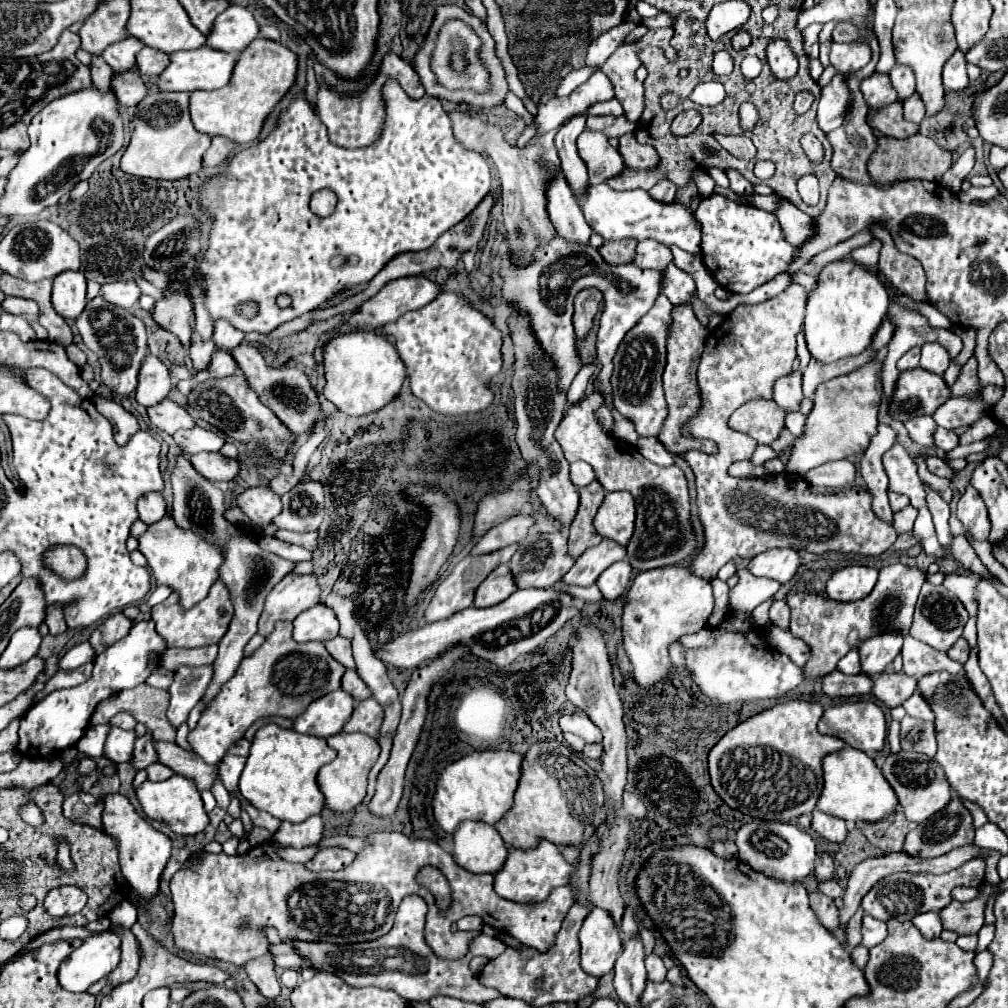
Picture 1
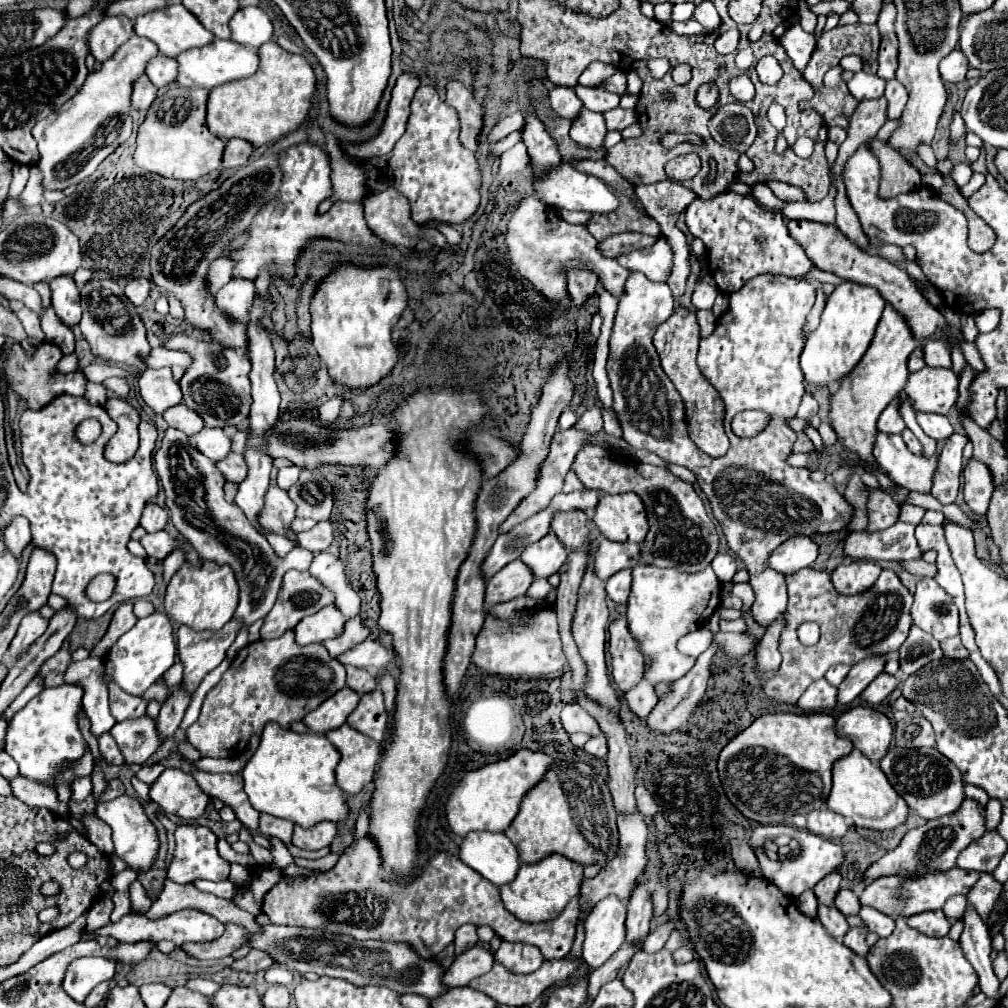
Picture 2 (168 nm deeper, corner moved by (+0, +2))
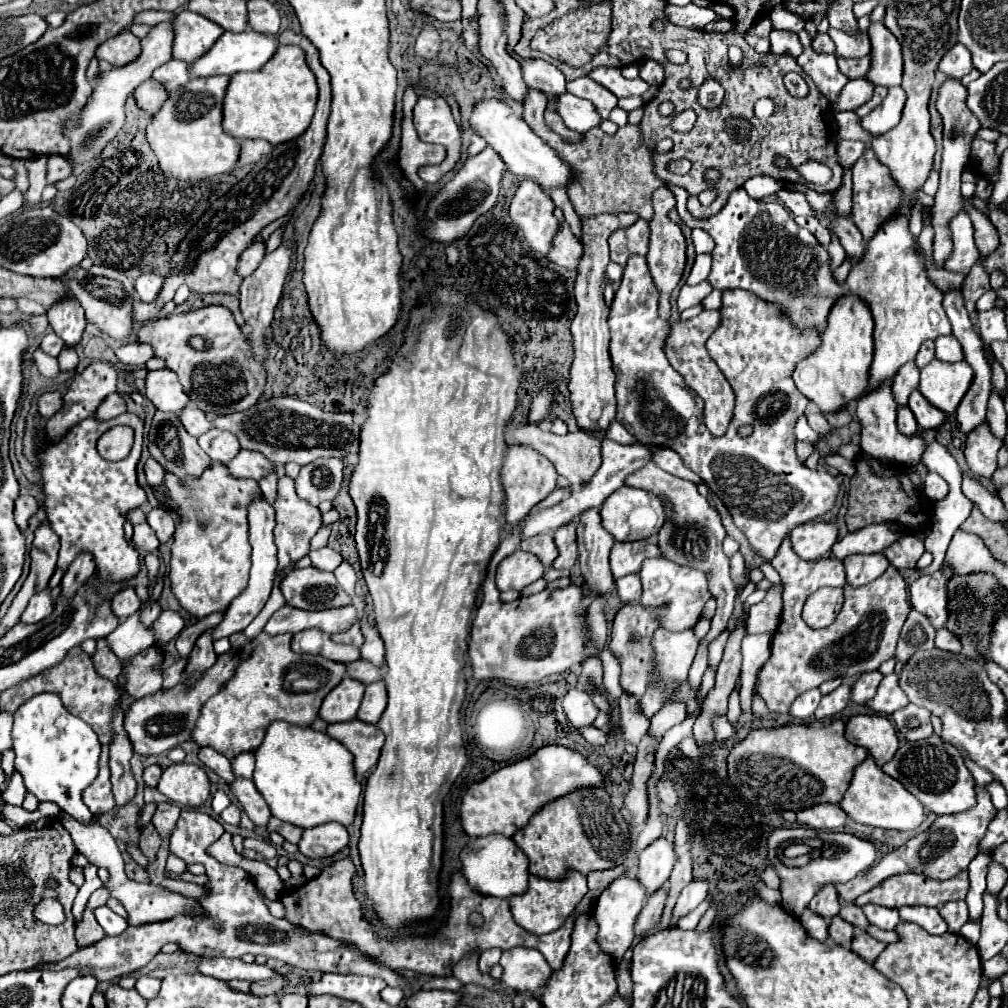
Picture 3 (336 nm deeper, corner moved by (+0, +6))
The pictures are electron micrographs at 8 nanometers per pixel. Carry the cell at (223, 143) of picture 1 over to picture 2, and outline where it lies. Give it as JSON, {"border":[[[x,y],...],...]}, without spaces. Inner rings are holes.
{"border":[[[232,138],[226,142],[224,154],[222,154],[222,168],[238,168],[244,166],[252,154],[254,146],[246,140],[240,138]]]}

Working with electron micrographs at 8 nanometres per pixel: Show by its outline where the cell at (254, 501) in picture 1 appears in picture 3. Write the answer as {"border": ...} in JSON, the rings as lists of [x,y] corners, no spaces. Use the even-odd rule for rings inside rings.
{"border":[[[284,476],[278,480],[278,500],[274,504],[276,510],[276,528],[274,528],[274,542],[278,546],[278,572],[284,580],[288,572],[294,570],[296,562],[310,552],[310,538],[316,534],[316,530],[322,526],[322,516],[316,506],[302,500],[294,490],[294,480]]]}

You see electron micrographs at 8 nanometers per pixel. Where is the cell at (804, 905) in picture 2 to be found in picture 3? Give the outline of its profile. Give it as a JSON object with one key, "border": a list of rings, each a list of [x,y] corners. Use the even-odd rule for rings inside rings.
{"border":[[[806,908],[806,912],[804,912],[804,916],[800,918],[800,922],[802,922],[802,926],[806,928],[806,932],[808,932],[814,940],[818,940],[818,942],[828,942],[828,940],[830,940],[830,938],[828,938],[828,922],[826,922],[824,918],[820,918],[818,914],[810,912],[808,908]]]}

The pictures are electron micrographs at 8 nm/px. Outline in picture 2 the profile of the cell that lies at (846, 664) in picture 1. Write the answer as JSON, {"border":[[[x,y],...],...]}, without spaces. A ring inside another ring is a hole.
{"border":[[[836,664],[836,666],[832,666],[828,672],[826,672],[826,680],[830,682],[830,684],[840,684],[844,678],[846,678],[846,674],[850,672],[850,666],[846,666],[846,664]]]}

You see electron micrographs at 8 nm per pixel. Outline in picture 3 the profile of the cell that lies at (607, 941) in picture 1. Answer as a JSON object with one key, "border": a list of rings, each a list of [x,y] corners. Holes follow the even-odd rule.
{"border":[[[630,876],[614,880],[600,894],[600,898],[596,902],[596,908],[594,908],[594,916],[598,916],[598,926],[600,926],[598,942],[600,942],[600,946],[606,954],[620,960],[624,956],[624,952],[632,946],[634,924],[636,924],[636,918],[638,918],[640,910],[644,908],[644,904],[646,904],[646,888],[636,878],[630,878]]]}

